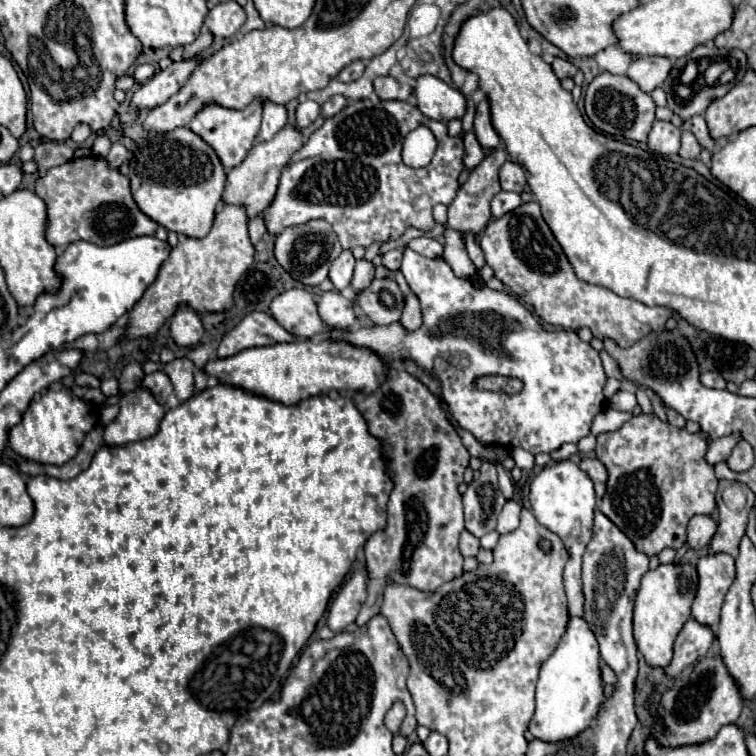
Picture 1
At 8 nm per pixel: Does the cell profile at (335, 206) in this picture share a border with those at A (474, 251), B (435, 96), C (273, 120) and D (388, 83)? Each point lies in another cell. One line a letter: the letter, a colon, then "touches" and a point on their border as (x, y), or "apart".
A: apart
B: touches (425, 115)
C: apart
D: touches (396, 99)

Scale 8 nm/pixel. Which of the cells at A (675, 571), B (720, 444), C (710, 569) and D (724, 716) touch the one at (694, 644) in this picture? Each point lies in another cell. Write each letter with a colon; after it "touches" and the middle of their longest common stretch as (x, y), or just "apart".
A: touches (674, 641)
B: apart
C: touches (702, 624)
D: touches (693, 663)

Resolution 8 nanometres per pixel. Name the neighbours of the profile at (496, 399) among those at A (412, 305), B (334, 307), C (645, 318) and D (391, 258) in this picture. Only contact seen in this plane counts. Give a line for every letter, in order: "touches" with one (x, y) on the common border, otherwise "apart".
A: touches (418, 301)
B: touches (336, 328)
C: touches (538, 316)
D: touches (401, 260)

